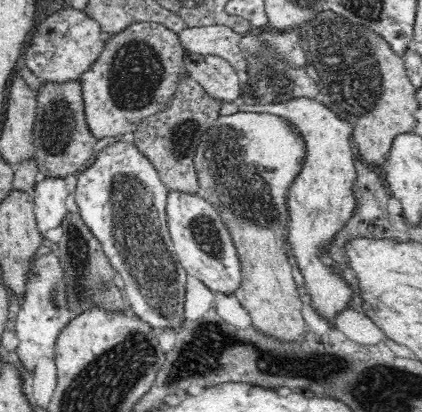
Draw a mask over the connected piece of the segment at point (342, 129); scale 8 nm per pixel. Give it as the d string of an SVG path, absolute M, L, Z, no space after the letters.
M289 98L279 104L245 104L240 111L269 113L280 116L291 123L305 141L306 158L303 168L293 178L287 188L285 205L287 205L287 240L292 244L292 253L297 259L298 268L304 278L306 294L311 297L310 303L320 312L322 318L333 323L337 312L349 306L353 290L341 279L341 276L325 266L319 259L329 240L339 232L345 222L351 218L355 208L353 182L355 182L354 155L350 151L349 138L353 125L341 120L327 105L313 98Z

